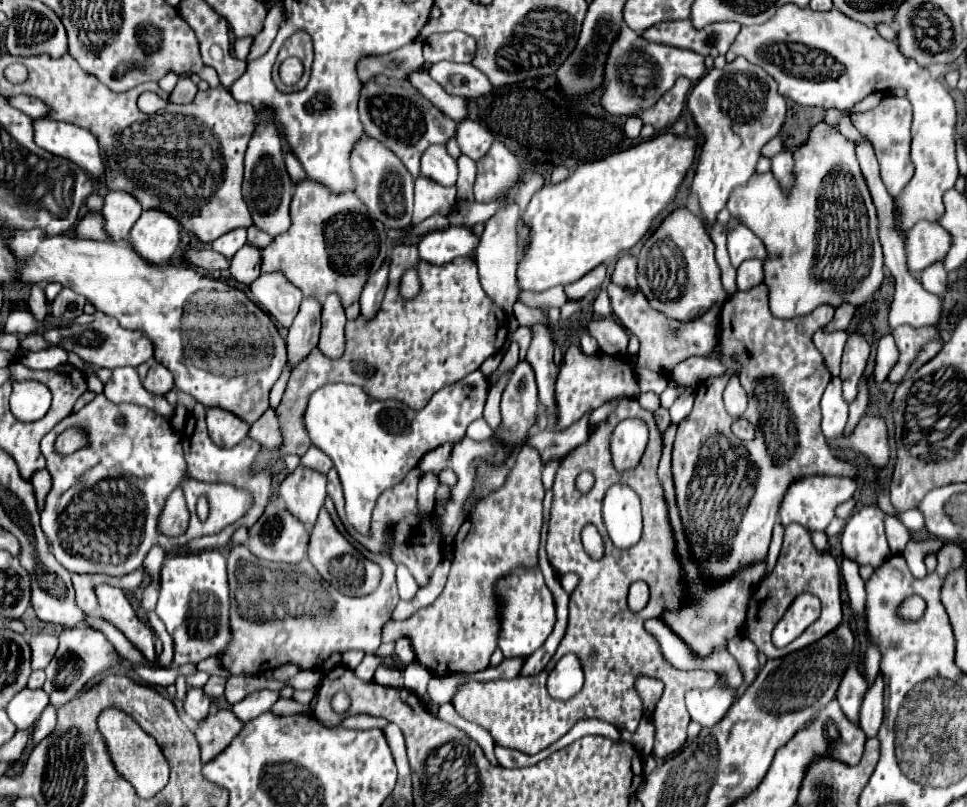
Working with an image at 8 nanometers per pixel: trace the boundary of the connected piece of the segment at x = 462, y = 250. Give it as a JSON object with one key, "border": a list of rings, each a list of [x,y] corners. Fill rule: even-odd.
{"border":[[[449,226],[447,230],[435,230],[421,238],[419,242],[419,258],[427,260],[431,264],[447,264],[457,256],[467,256],[479,246],[479,236],[473,234],[471,226]]]}

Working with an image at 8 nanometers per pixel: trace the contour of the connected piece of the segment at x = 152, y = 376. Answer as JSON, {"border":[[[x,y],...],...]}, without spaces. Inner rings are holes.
{"border":[[[153,362],[151,368],[149,368],[147,378],[143,380],[143,386],[145,386],[145,390],[151,392],[151,394],[165,396],[165,394],[173,388],[173,376],[171,376],[171,372],[169,372],[163,364]]]}

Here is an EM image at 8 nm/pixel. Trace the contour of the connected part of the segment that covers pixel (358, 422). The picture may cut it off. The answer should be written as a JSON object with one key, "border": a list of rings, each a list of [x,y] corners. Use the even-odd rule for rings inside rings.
{"border":[[[479,372],[477,380],[467,376],[437,390],[421,410],[407,408],[395,400],[373,400],[353,384],[327,384],[311,394],[305,426],[311,442],[323,450],[337,468],[345,494],[347,520],[355,530],[357,518],[371,518],[379,494],[399,484],[429,450],[465,436],[467,426],[483,416],[489,388],[489,380]]]}

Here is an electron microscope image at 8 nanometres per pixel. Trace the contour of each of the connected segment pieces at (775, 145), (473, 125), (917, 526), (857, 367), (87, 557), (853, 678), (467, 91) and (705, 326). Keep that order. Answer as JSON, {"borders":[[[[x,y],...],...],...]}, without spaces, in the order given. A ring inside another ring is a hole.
{"borders":[[[[779,136],[771,138],[763,148],[761,148],[761,156],[767,156],[767,158],[773,158],[779,150],[783,150],[783,142]]],[[[465,120],[457,126],[457,144],[461,148],[461,152],[465,156],[469,156],[471,160],[479,160],[487,154],[487,150],[491,148],[491,144],[495,142],[495,136],[483,128],[479,122],[473,120]]],[[[905,510],[905,512],[897,512],[897,520],[911,532],[921,534],[923,530],[923,514],[919,510]]],[[[853,332],[847,340],[843,362],[841,362],[841,382],[843,382],[843,398],[851,404],[857,398],[857,384],[865,370],[869,358],[869,344],[861,332]]],[[[97,394],[85,408],[63,418],[41,440],[41,452],[53,478],[53,488],[41,514],[41,528],[51,542],[53,556],[69,572],[125,576],[141,568],[153,546],[161,546],[165,554],[181,552],[189,540],[221,532],[251,506],[247,492],[227,484],[203,484],[187,474],[181,438],[163,416],[137,404],[113,404],[105,394]],[[117,416],[125,416],[127,424],[119,426],[115,422]],[[73,424],[89,430],[91,444],[69,456],[57,454],[55,438]],[[175,488],[185,490],[191,522],[185,534],[167,538],[157,532],[157,518]],[[199,496],[207,496],[209,500],[209,516],[205,522],[199,520],[195,512]]],[[[853,664],[851,668],[845,670],[843,682],[839,684],[839,690],[837,690],[837,702],[847,714],[847,718],[853,722],[859,722],[859,708],[865,692],[867,692],[865,678],[859,674],[857,664]]],[[[437,62],[429,66],[429,76],[439,82],[445,92],[467,96],[467,98],[489,98],[493,94],[493,86],[489,78],[471,64],[455,64],[455,62]]],[[[611,282],[607,292],[609,292],[609,300],[611,300],[611,308],[613,308],[615,316],[623,322],[623,326],[631,334],[635,334],[639,338],[641,348],[637,354],[637,366],[641,366],[641,368],[649,368],[657,374],[667,376],[675,364],[679,364],[691,356],[705,356],[707,352],[711,352],[711,348],[719,340],[719,312],[721,310],[717,306],[713,306],[701,318],[695,318],[693,322],[683,324],[683,322],[665,318],[657,310],[651,310],[651,306],[647,304],[645,296],[639,290],[631,294],[625,288]],[[675,330],[679,330],[679,334],[673,334]]]]}

